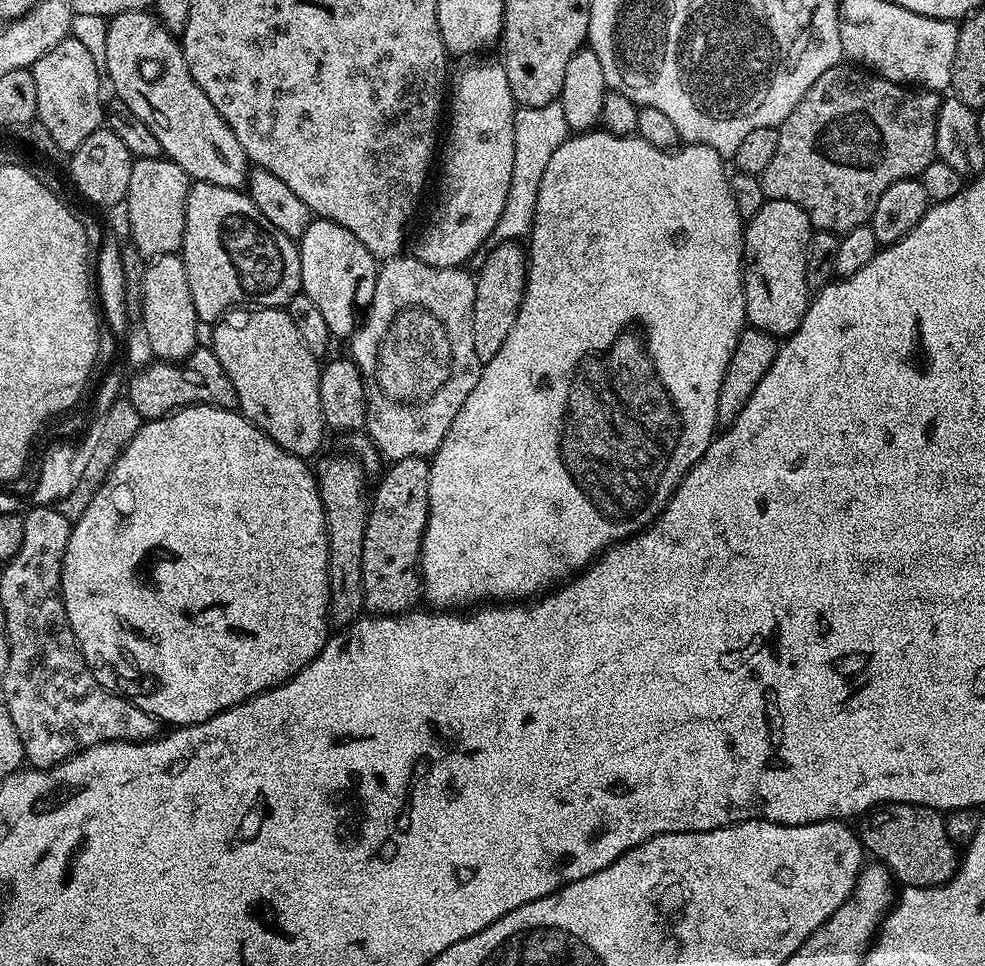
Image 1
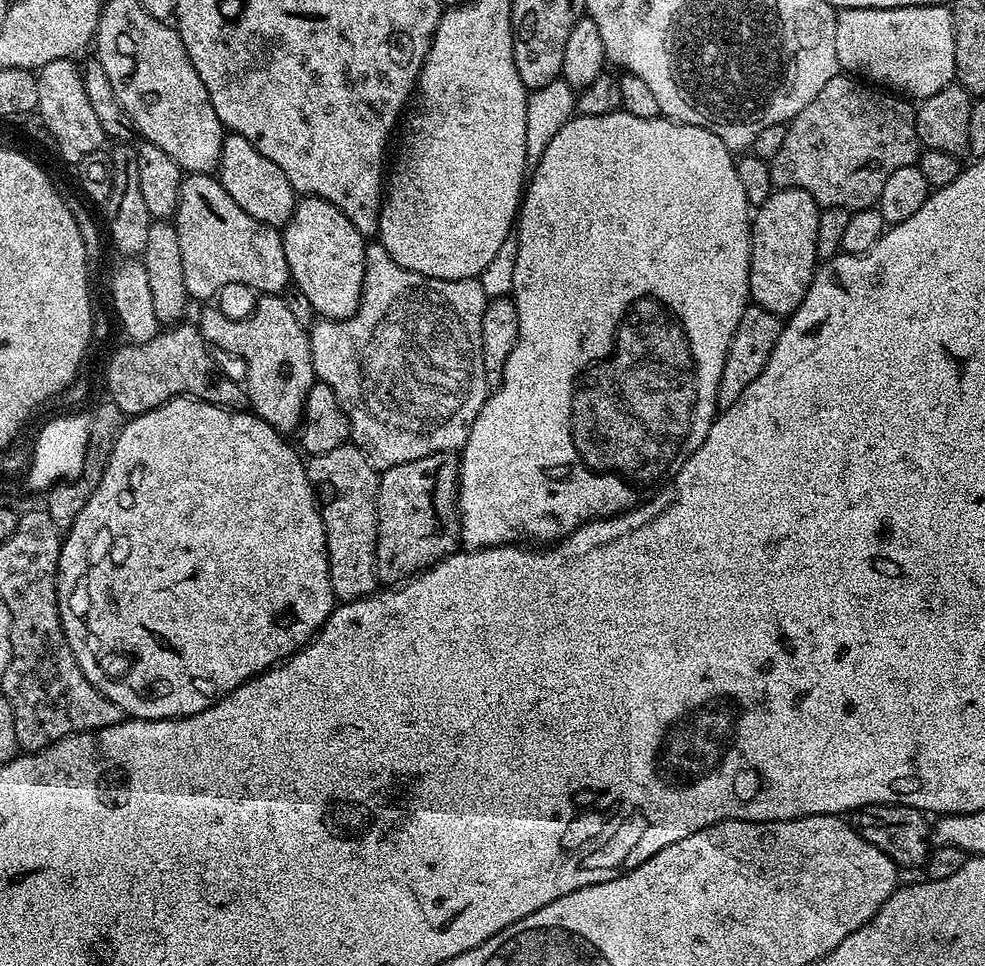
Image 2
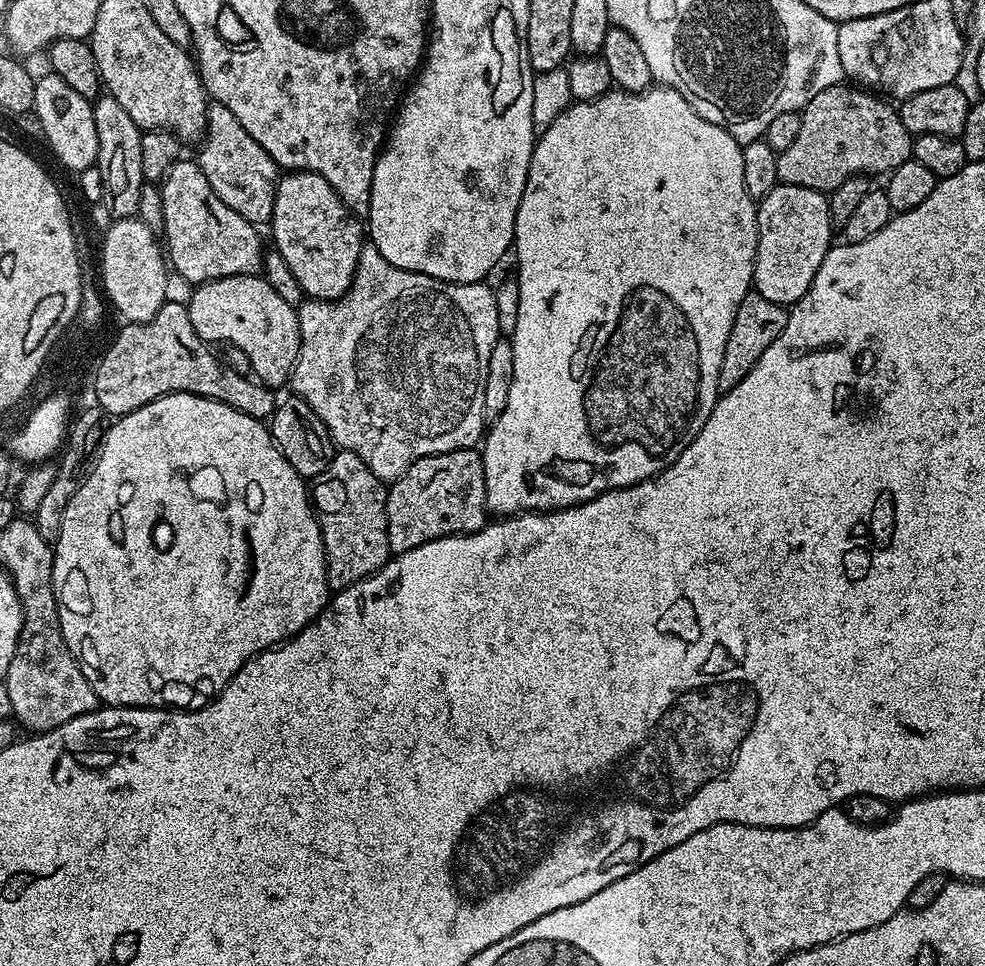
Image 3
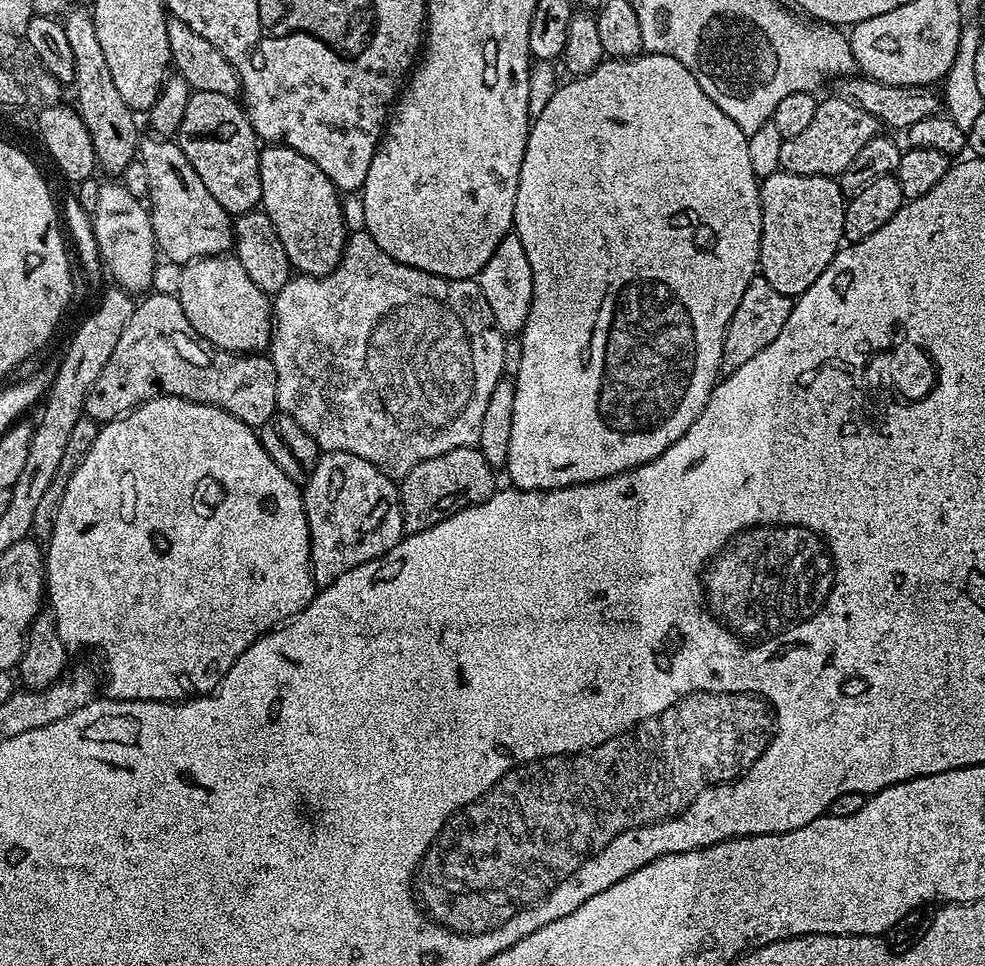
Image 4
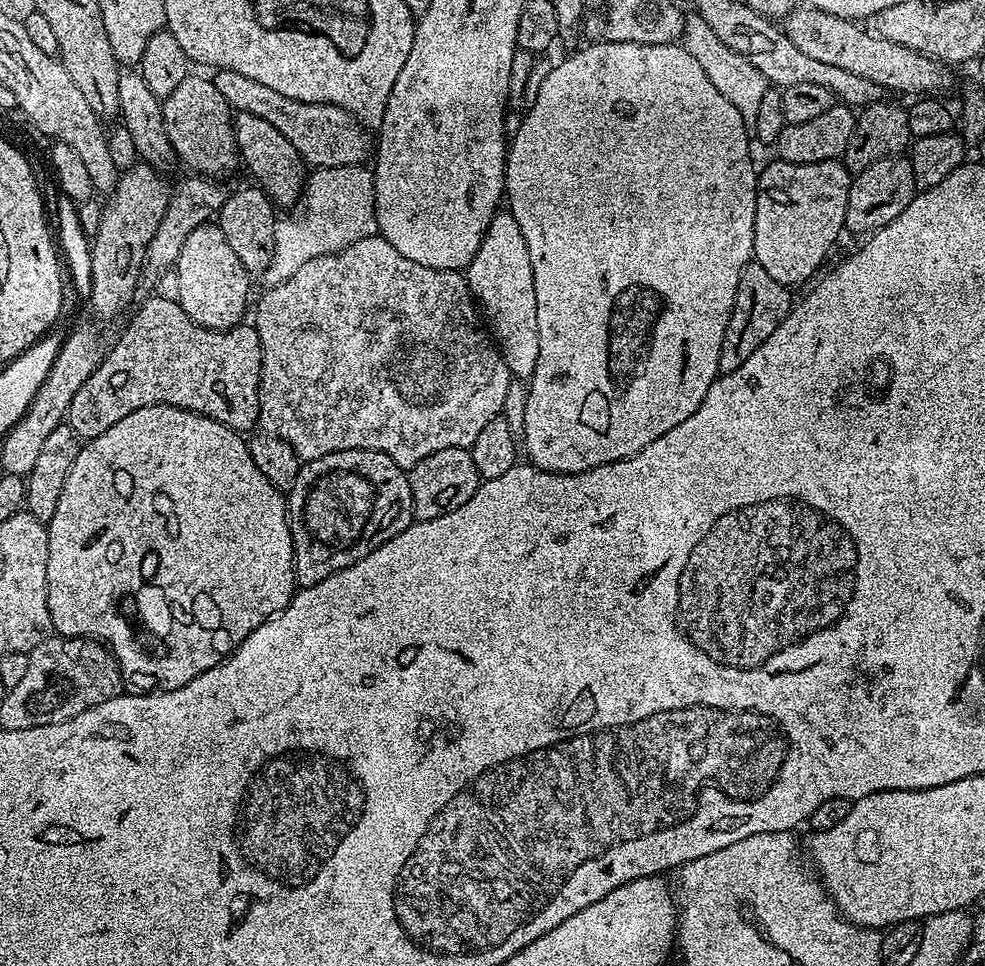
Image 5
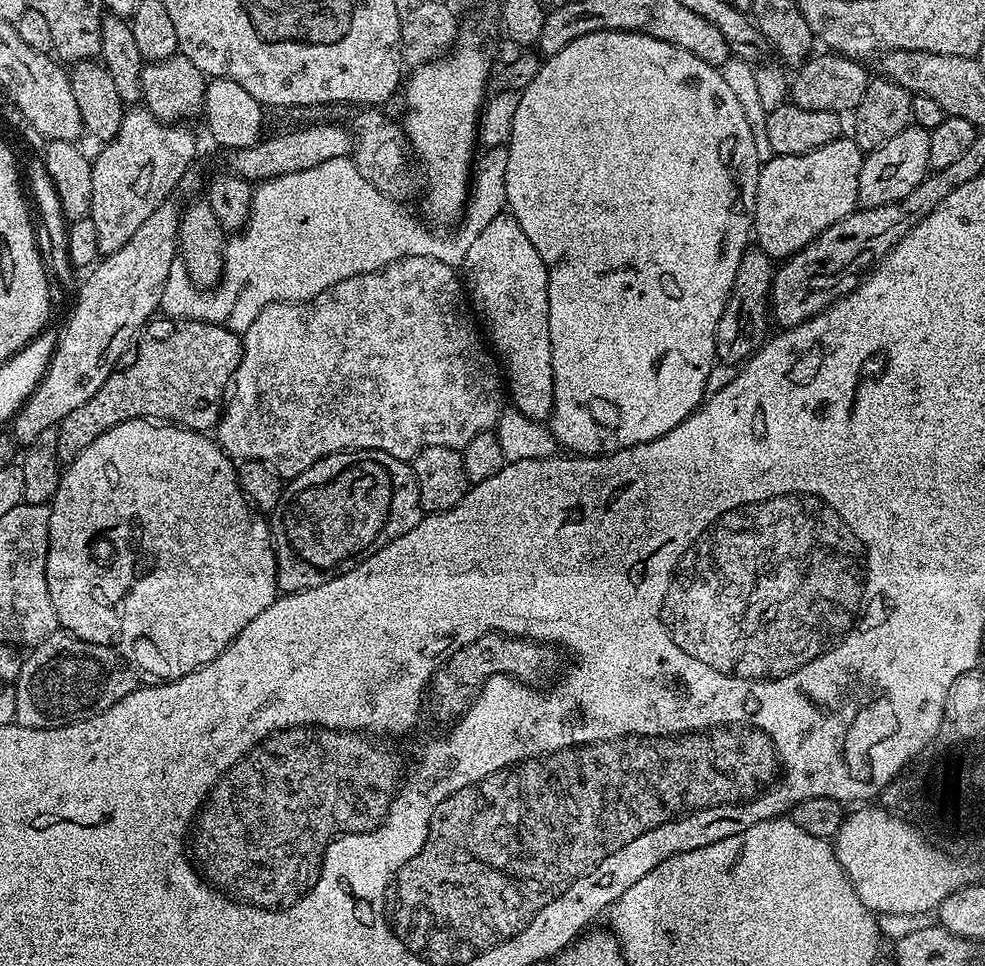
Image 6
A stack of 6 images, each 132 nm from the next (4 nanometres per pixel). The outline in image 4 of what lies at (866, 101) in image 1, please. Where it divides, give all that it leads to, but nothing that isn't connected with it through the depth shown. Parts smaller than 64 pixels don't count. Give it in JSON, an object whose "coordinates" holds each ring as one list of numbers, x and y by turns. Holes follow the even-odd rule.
{"coordinates":[[832,94,829,100,821,99,814,110,814,119,810,126,798,134,798,138,783,141,781,146,780,167,790,174,807,176,839,177,846,170,854,156,881,131,882,125,866,110,856,104,843,100,838,94]]}

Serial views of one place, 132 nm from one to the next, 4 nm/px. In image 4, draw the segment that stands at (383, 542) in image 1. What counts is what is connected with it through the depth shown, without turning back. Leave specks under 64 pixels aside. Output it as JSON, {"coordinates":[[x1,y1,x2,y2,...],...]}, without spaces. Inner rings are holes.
{"coordinates":[[475,446,450,450,426,462,418,462,418,466,407,472,398,484,405,533,430,530,430,526,438,526,438,522,458,514,458,510,486,502,486,498,497,491,496,476]]}

